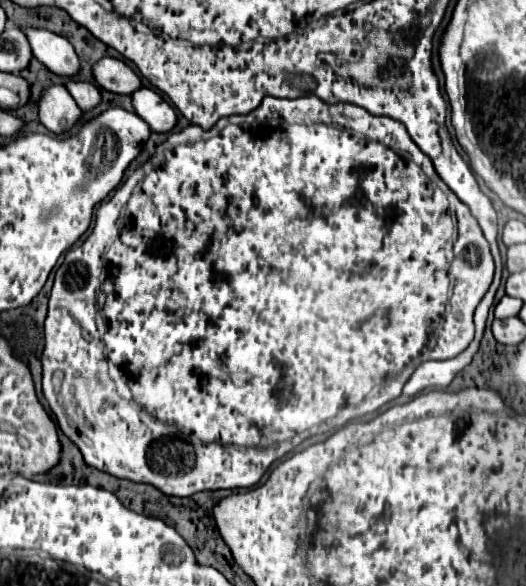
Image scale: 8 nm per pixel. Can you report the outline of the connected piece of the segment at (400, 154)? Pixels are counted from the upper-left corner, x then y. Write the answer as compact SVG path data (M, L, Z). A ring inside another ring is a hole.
M304 95L304 97L298 97L298 99L266 97L260 103L260 107L254 109L252 113L248 113L248 115L242 115L242 117L224 117L210 131L204 131L198 125L188 125L180 133L172 133L162 145L158 145L156 153L142 167L138 167L136 171L132 171L132 175L114 191L114 195L108 201L100 203L100 207L96 211L96 223L94 223L92 233L86 237L86 241L82 245L72 247L66 253L64 263L56 271L54 287L52 287L52 293L50 293L48 317L46 317L46 325L44 325L46 347L44 347L42 352L42 391L44 397L46 397L46 401L48 401L48 405L50 405L50 409L52 409L52 413L56 415L58 427L80 449L84 461L90 467L106 471L106 473L110 473L114 477L130 479L130 481L136 481L136 483L150 483L156 489L160 489L164 495L176 495L176 497L190 497L192 493L198 493L198 491L252 487L252 485L256 485L262 479L262 475L268 471L268 467L274 461L282 459L278 463L280 465L282 461L286 461L294 453L300 453L300 451L290 452L294 451L294 447L298 447L302 443L302 441L290 441L296 435L302 435L302 433L306 433L310 429L312 429L312 435L318 435L318 433L328 433L328 431L338 429L338 427L346 428L348 427L346 423L350 423L354 419L360 419L360 417L366 417L370 413L376 413L378 409L382 409L384 405L388 405L390 401L394 401L402 393L402 387L410 379L410 375L414 373L414 369L422 363L422 359L420 359L422 355L424 355L424 361L430 361L430 359L452 359L460 351L464 351L464 347L468 347L470 341L472 341L472 337L474 337L472 315L474 315L476 305L482 301L484 293L488 291L488 287L492 283L494 261L492 261L492 255L490 255L490 249L488 249L488 243L486 243L482 231L478 231L478 227L474 227L476 219L470 215L468 207L464 207L456 197L446 199L446 195L438 189L438 185L432 183L424 175L424 171L422 171L424 165L432 165L432 161L410 139L406 127L400 121L388 119L384 115L382 117L372 115L366 109L362 109L358 105L352 105L352 103L334 103L334 105L330 105L330 103L320 101L314 95ZM450 277L454 279L454 289L452 289L452 297L448 299Z

